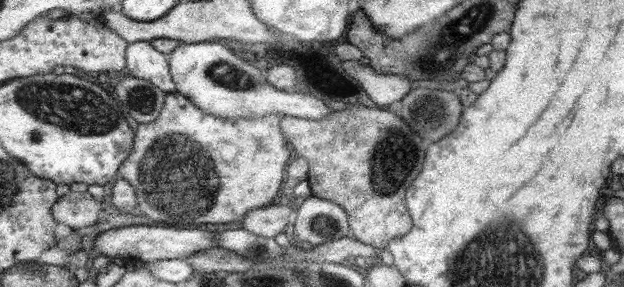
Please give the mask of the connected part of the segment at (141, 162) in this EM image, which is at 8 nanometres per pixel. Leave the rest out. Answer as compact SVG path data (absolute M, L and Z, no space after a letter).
M178 93L166 94L160 115L152 123L137 124L134 147L122 163L120 177L134 189L141 214L175 228L193 228L200 223L230 223L250 210L270 205L282 187L290 151L282 137L280 114L262 118L220 118L203 112L193 101Z

